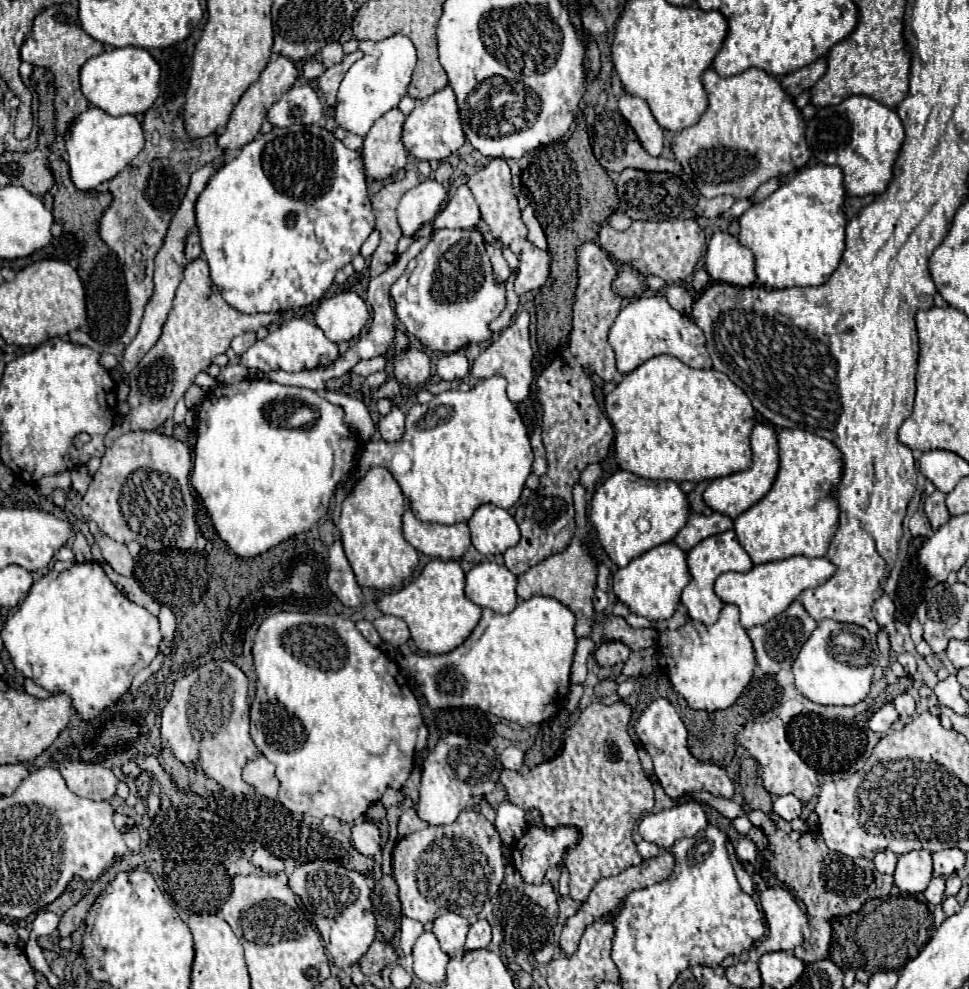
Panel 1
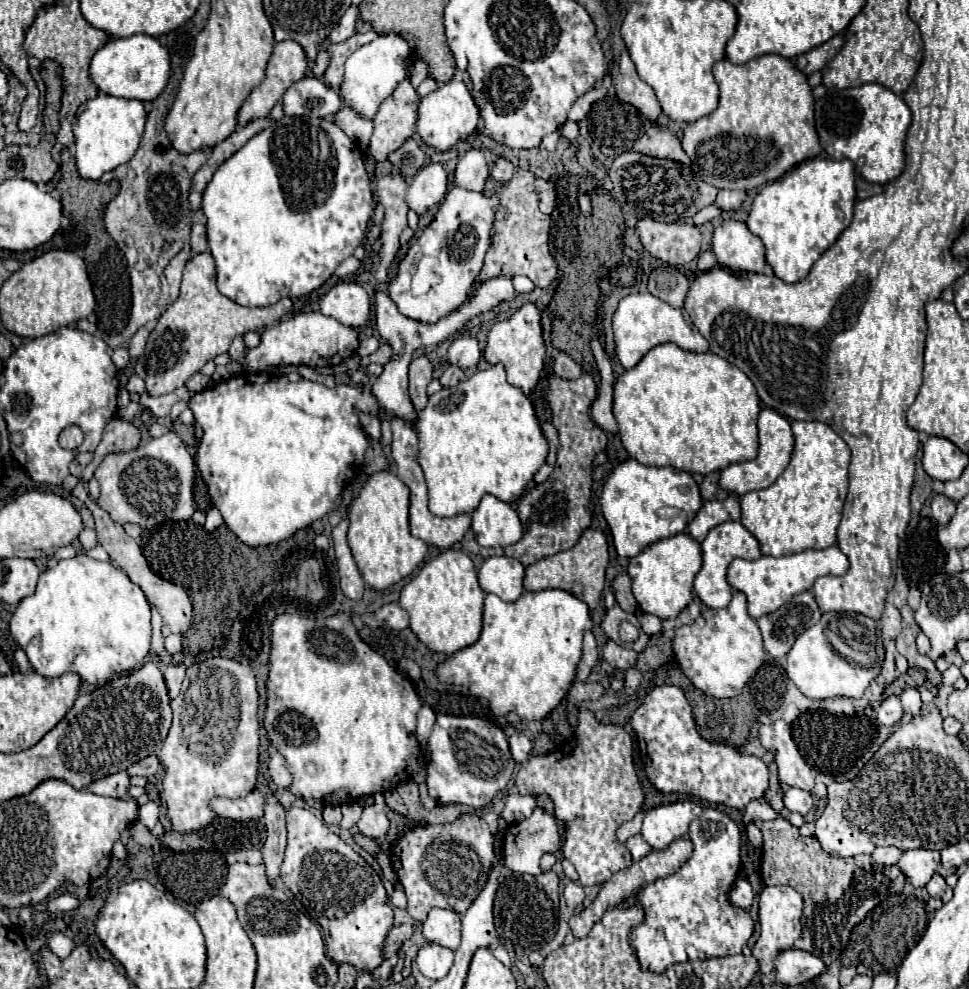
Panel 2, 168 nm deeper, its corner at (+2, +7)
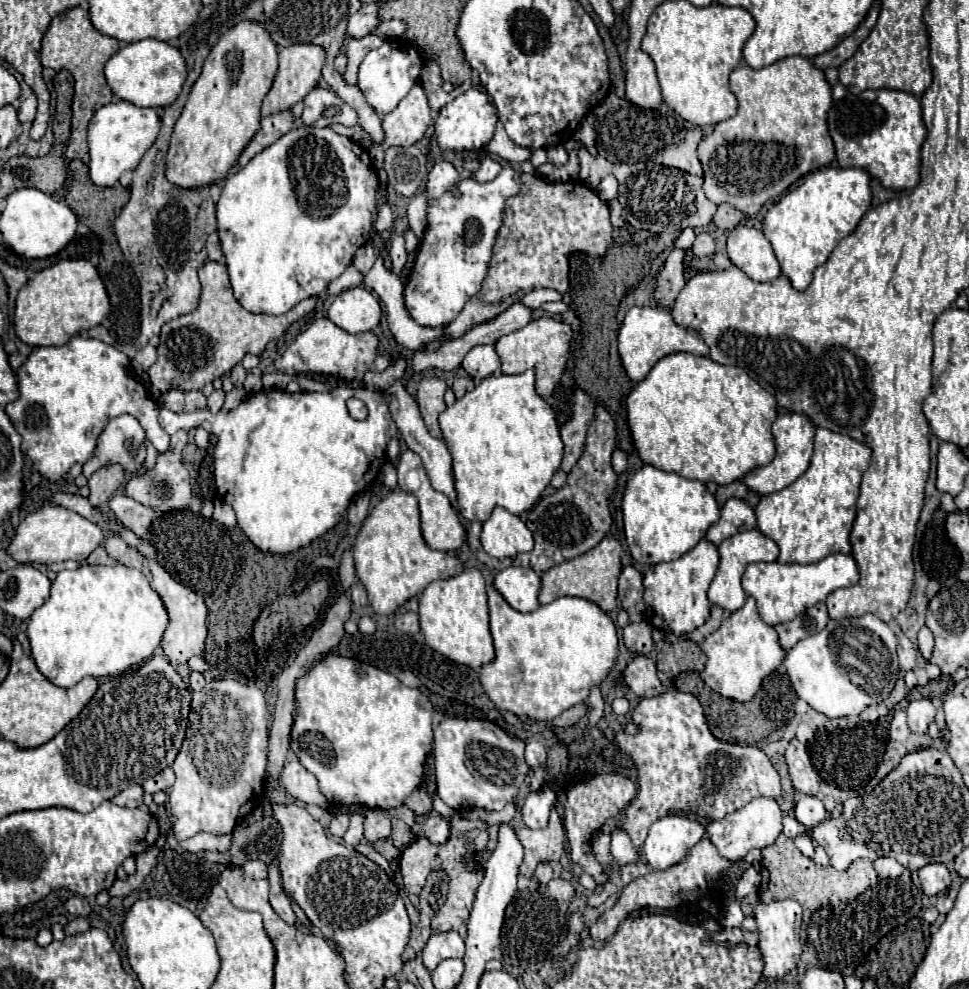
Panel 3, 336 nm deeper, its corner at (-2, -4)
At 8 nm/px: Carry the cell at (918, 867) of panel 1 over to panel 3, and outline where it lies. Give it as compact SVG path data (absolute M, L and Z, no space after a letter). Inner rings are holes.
M931 863L931 865L919 869L919 881L921 881L923 893L933 897L933 895L945 893L949 889L951 873L943 863Z

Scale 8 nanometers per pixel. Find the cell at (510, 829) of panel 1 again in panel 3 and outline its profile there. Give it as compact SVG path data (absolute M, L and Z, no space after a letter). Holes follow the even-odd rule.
M541 787L539 791L529 793L525 805L521 807L525 825L531 829L545 829L553 801L555 801L555 793L549 787Z

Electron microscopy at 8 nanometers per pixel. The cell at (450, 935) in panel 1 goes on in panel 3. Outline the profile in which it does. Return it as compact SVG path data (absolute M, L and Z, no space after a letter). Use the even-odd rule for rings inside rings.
M455 931L435 933L431 935L427 947L423 949L423 965L429 971L433 971L441 961L451 959L451 957L463 959L463 955L465 955L465 943L459 937L459 933Z

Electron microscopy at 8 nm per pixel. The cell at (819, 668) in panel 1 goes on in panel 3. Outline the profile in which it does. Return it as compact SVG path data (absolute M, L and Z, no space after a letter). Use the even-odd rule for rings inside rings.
M867 613L863 617L829 621L823 631L795 643L783 663L799 699L807 701L815 711L839 719L859 715L865 707L887 699L899 675L895 647L897 637L893 629ZM853 651L863 659L857 661Z

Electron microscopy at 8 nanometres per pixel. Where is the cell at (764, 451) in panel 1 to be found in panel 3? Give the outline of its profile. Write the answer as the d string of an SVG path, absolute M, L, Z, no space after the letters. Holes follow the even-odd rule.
M783 413L773 423L773 437L775 437L775 447L777 447L775 459L765 467L757 467L757 469L749 471L743 479L749 485L749 489L757 491L759 495L769 495L769 493L781 491L807 471L807 467L811 463L811 455L813 455L815 425L805 413Z

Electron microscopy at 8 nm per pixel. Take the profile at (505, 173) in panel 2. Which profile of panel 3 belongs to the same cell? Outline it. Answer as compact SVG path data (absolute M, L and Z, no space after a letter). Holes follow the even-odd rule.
M507 165L493 181L479 183L475 179L461 179L453 189L427 203L427 229L419 241L417 257L405 285L407 311L419 325L441 327L451 323L451 319L459 315L463 305L479 291L479 283L487 275L487 263L491 261L491 247L495 243L495 235L503 223L505 201L511 195L519 193L519 183L519 173Z

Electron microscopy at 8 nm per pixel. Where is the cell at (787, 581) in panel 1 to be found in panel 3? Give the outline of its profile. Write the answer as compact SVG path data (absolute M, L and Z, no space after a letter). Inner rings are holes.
M833 553L825 559L811 563L811 565L799 565L799 563L753 563L743 573L743 589L747 595L757 599L759 615L765 623L777 625L785 621L793 621L797 615L801 615L805 609L813 607L819 601L825 601L829 593L833 593L839 587L851 587L859 581L859 569L853 559L853 555Z

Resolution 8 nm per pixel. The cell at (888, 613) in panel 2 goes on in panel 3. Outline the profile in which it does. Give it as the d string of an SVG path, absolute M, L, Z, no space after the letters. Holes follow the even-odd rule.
M899 633L897 637L899 637L897 655L899 655L899 665L901 665L901 669L905 669L905 671L909 671L909 669L917 671L917 649L913 647L913 643L911 643L903 633Z

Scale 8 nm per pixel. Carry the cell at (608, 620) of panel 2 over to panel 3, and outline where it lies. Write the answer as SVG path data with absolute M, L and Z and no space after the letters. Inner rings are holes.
M641 621L641 623L629 623L623 629L623 643L627 645L627 649L631 649L633 653L641 653L647 655L653 651L653 625L649 621Z

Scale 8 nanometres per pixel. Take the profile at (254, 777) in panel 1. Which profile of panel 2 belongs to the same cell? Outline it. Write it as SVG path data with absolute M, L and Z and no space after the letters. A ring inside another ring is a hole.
M271 752L267 762L267 774L279 790L285 790L287 784L291 782L291 772L287 768L287 762L283 760L283 756L279 756L279 752Z

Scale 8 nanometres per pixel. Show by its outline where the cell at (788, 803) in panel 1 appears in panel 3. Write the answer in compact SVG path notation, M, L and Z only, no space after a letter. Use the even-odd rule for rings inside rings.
M803 795L797 803L795 803L795 817L807 825L807 827L813 827L813 825L819 825L823 819L829 817L825 805L821 799L817 797L809 797L809 795Z

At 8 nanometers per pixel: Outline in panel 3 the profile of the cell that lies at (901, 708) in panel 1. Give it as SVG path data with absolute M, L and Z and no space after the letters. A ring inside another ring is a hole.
M929 699L911 701L907 707L907 715L909 715L909 729L917 735L923 735L927 733L929 723L935 719L935 707L931 705Z

